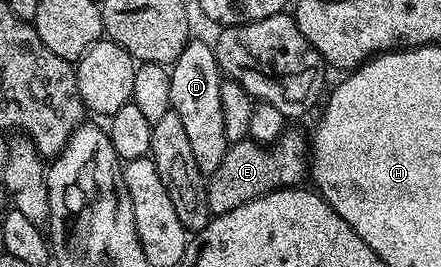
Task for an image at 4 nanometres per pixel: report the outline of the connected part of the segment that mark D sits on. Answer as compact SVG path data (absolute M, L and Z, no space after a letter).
M191 40L183 48L179 60L173 63L171 76L171 108L183 120L183 128L187 128L187 140L191 140L191 153L195 155L195 164L202 174L208 176L223 164L223 156L231 143L227 140L227 132L223 132L223 100L221 99L221 83L223 71L217 61L214 47L205 42Z

